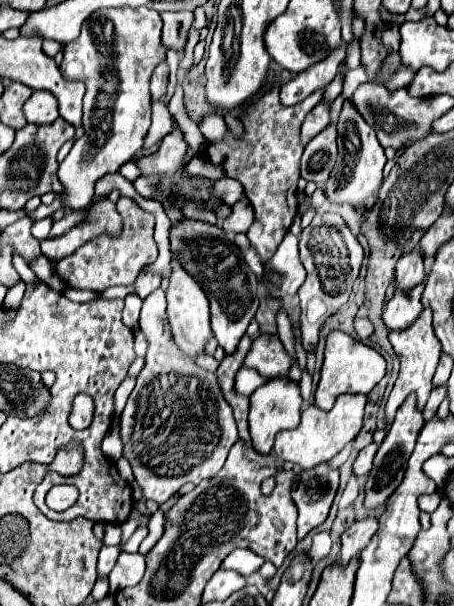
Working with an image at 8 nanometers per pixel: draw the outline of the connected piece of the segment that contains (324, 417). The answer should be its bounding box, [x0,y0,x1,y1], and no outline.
[273,393,367,469]

